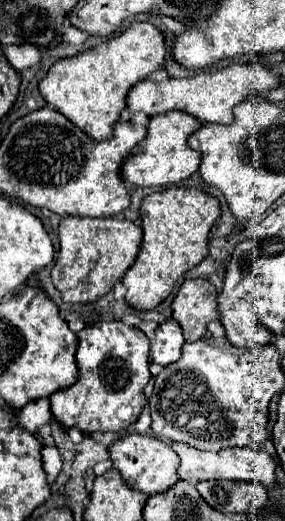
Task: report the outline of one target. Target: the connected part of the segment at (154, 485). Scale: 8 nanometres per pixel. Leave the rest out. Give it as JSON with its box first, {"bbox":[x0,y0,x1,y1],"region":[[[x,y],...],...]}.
{"bbox":[107,434,179,494],"region":[[[129,434],[129,436],[115,440],[111,446],[107,446],[107,452],[109,452],[109,458],[113,462],[113,468],[123,476],[125,484],[133,490],[143,492],[143,494],[163,492],[179,480],[175,474],[177,466],[179,466],[177,454],[169,448],[169,444],[161,442],[155,436]]]}

